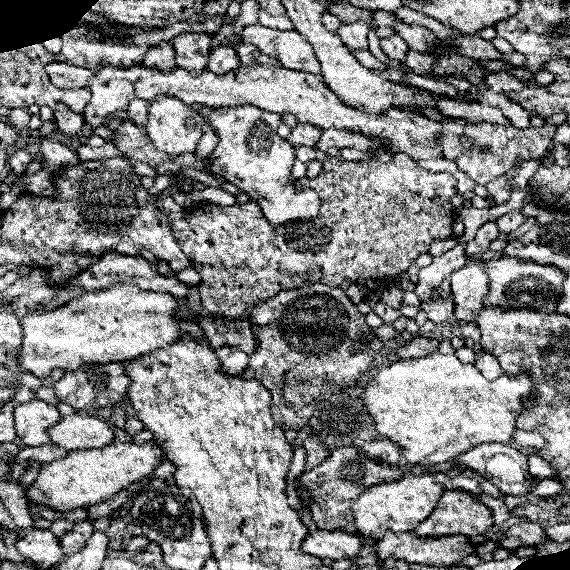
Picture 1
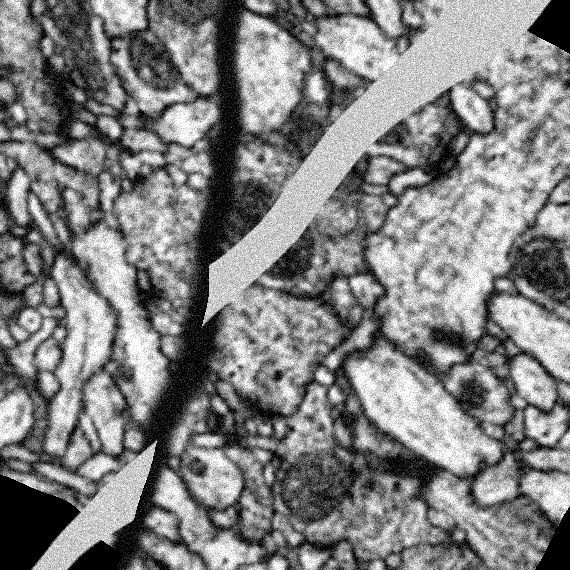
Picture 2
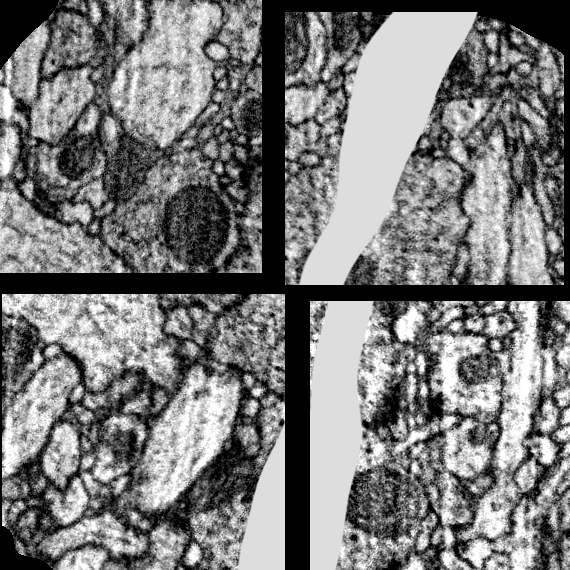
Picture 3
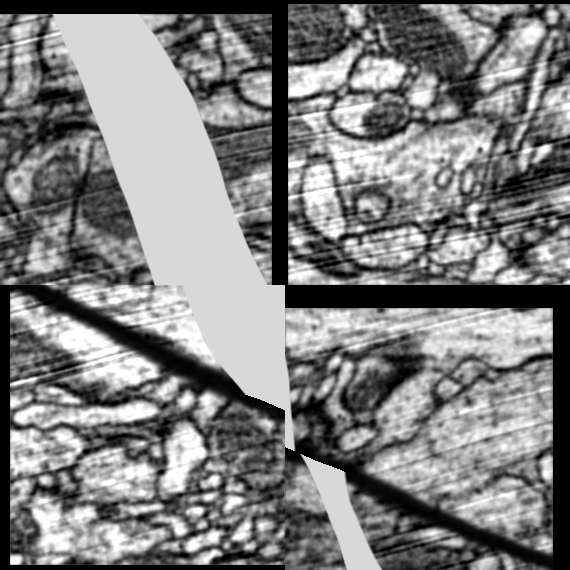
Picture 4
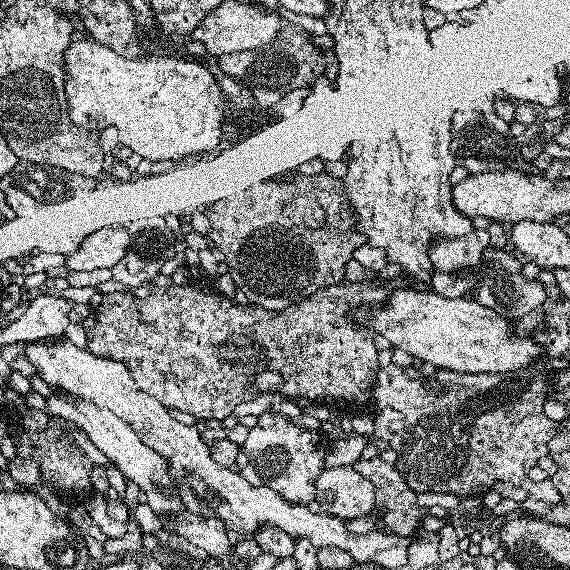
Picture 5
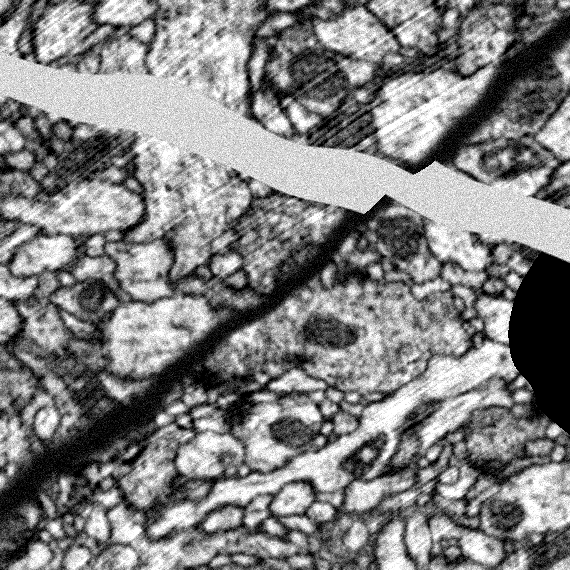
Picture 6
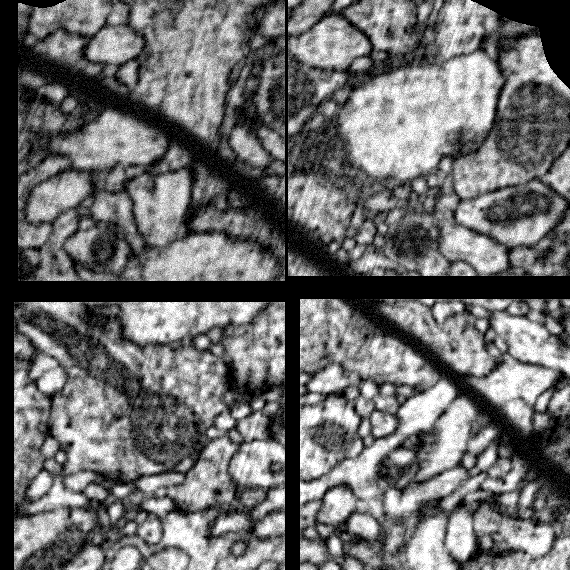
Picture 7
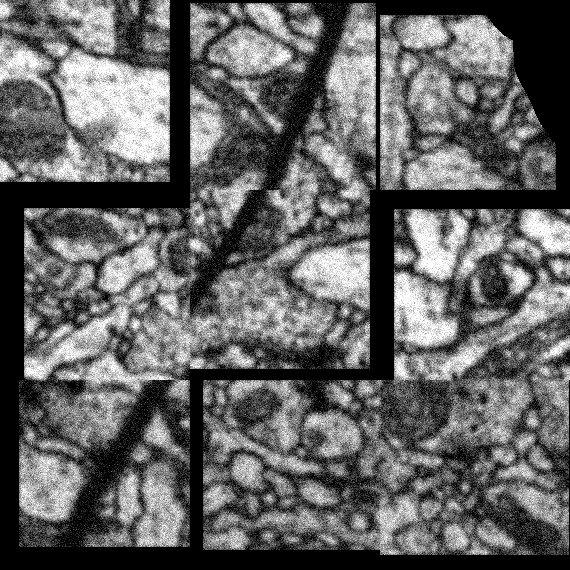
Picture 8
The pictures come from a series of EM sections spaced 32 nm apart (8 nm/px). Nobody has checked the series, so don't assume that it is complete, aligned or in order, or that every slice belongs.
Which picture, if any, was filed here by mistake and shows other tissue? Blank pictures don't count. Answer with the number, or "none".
4

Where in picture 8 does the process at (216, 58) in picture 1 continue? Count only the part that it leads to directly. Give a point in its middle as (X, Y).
(246, 468)

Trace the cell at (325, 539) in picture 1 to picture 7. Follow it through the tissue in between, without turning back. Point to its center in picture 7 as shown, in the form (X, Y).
(278, 22)

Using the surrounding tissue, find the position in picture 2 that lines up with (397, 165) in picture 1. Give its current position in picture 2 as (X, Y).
(140, 258)

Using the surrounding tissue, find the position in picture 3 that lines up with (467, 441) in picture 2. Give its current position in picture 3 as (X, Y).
(141, 490)

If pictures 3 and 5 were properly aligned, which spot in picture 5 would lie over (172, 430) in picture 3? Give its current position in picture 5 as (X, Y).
(465, 318)

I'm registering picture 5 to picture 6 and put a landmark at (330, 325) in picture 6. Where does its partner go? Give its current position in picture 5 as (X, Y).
(234, 342)

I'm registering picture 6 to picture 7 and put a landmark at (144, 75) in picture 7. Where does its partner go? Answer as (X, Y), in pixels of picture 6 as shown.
(161, 36)

